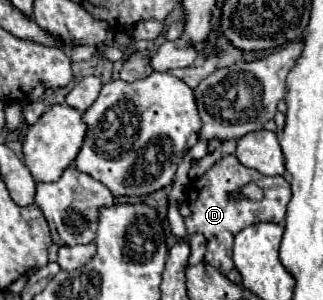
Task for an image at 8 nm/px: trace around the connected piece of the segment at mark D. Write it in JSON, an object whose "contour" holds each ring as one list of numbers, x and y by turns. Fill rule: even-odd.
{"contour":[[226,155,218,163,214,163,212,169,208,169,202,177,192,181,192,187,188,191,186,201,188,201,188,207,192,211,188,217,184,217,188,233,190,235,202,233,206,237,208,251,204,255,204,261,210,267,218,269,222,275,228,275,234,269,232,241,242,229,246,229,248,225,254,225,254,223,264,223,264,221,270,221,270,223,282,223,284,221,286,205,290,201,290,183,280,175,266,177,266,175,238,163,238,159,234,155],[248,183,256,183,262,189,264,197,260,201,252,201,246,197,240,197,240,199,232,197,234,191,240,191]]}

